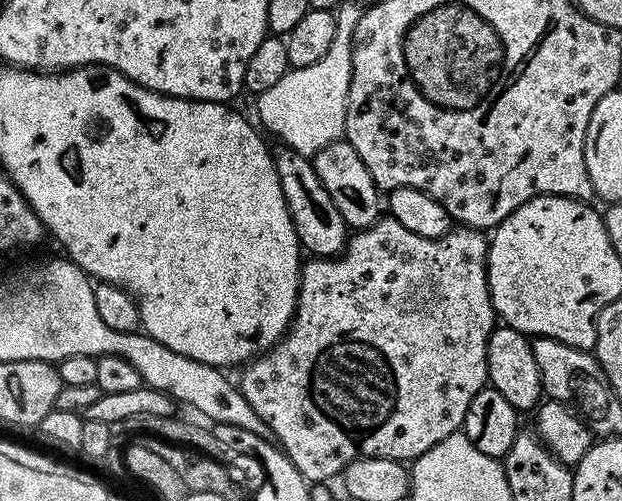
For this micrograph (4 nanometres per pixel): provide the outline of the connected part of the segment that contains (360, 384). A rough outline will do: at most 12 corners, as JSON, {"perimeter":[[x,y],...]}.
{"perimeter":[[489,240],[302,263],[240,369],[307,482],[412,462],[486,387]]}

